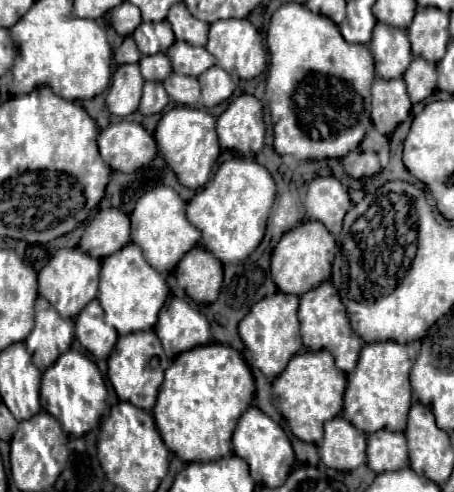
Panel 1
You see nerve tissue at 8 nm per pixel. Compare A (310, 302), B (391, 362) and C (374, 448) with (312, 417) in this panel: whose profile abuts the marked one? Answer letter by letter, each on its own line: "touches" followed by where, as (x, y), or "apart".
A: touches (330, 354)
B: touches (343, 394)
C: apart

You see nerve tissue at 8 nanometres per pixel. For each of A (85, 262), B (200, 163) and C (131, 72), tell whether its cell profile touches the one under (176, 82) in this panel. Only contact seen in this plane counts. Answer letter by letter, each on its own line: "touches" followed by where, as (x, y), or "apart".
A: apart
B: touches (184, 105)
C: apart

